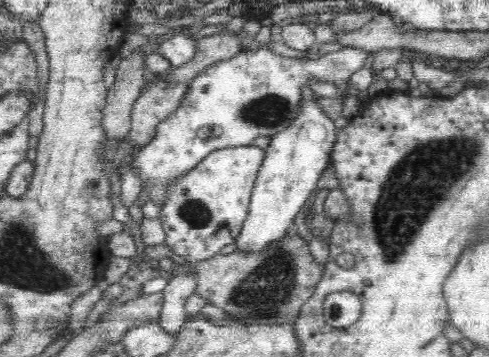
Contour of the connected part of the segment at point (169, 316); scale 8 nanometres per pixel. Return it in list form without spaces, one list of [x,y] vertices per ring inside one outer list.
[[[178,274],[169,277],[163,290],[162,310],[156,319],[165,330],[180,333],[185,322],[189,319],[185,305],[187,298],[193,294],[196,288],[196,279],[193,274]]]

